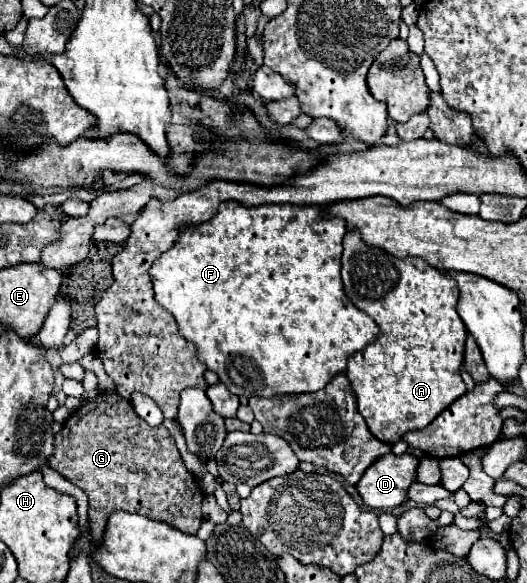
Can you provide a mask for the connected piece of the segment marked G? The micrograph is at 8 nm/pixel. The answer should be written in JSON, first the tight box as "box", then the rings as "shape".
{"box":[48,392,204,544],"shape":[[[100,392],[92,402],[84,402],[70,414],[70,418],[62,424],[62,430],[54,436],[54,454],[48,456],[48,466],[88,494],[88,522],[94,544],[100,536],[104,536],[104,520],[118,510],[166,522],[184,534],[196,534],[204,520],[200,510],[204,494],[194,474],[186,470],[170,432],[164,426],[148,426],[140,420],[130,402],[116,392]]]}

